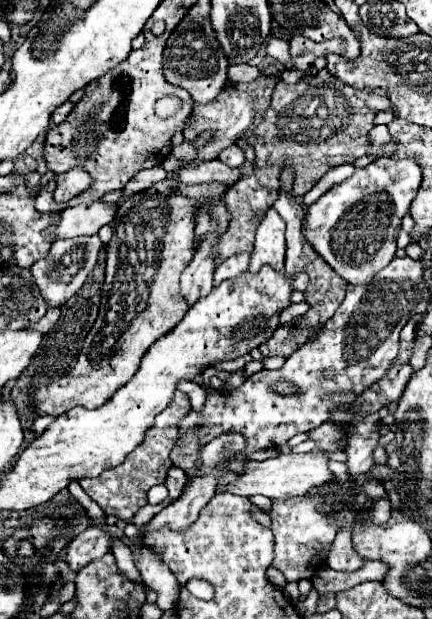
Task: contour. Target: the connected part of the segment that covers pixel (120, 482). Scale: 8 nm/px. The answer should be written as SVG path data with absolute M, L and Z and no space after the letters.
M181 391L175 393L175 399L173 403L161 413L157 415L155 419L155 429L149 429L145 441L141 443L141 447L137 447L119 467L113 467L111 471L105 471L101 473L101 477L95 477L95 479L81 479L81 487L83 491L103 507L103 511L107 515L117 515L119 519L127 519L131 521L131 517L143 507L147 505L147 491L155 485L161 485L165 483L165 475L167 475L167 469L173 465L169 461L169 453L179 437L179 419L191 411L191 403L189 403L189 397Z

